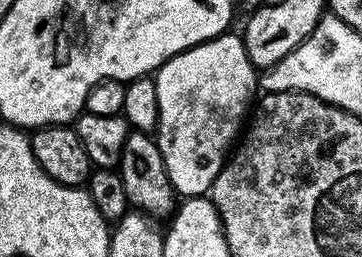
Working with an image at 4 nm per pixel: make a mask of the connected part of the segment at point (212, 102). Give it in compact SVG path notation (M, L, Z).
M230 35L217 36L214 40L197 44L176 54L171 60L164 61L156 73L154 80L158 99L156 143L164 158L170 185L182 198L206 196L209 193L211 186L214 185L214 179L220 174L222 165L228 159L228 153L235 147L247 123L248 113L256 100L254 91L258 88L259 73L248 58L241 35Z

